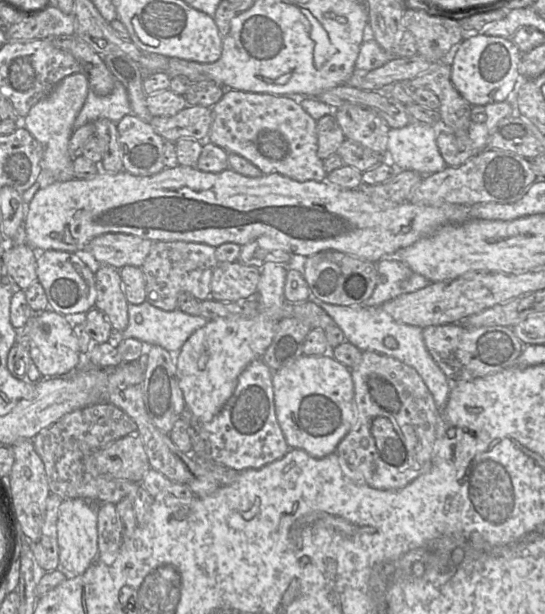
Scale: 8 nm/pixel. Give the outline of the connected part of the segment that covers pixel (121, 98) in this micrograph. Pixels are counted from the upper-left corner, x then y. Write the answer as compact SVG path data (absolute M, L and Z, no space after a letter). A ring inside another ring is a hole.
M115 80L114 88L109 95L99 96L89 89L86 101L74 122L74 130L101 118L118 123L128 114L131 114L131 106L127 91L121 82Z

